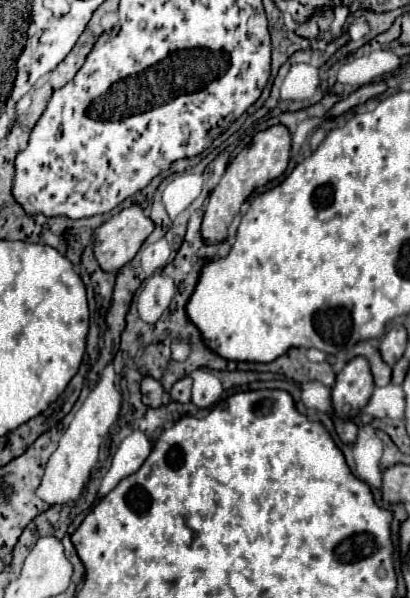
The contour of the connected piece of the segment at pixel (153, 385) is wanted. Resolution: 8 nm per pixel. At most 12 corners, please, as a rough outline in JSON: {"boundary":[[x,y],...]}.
{"boundary":[[157,379],[141,381],[143,403],[149,407],[161,405],[163,387]]}

